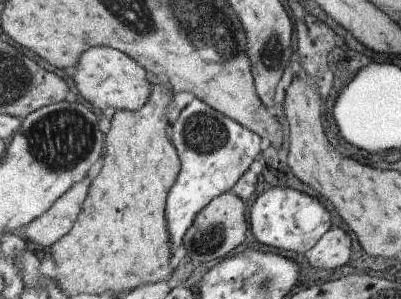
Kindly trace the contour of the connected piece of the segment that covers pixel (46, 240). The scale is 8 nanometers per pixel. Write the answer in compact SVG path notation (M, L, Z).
M86 176L82 181L76 182L70 190L67 190L53 206L41 214L37 220L26 225L21 235L42 246L48 251L54 242L60 240L65 234L68 234L77 222L78 214L82 210L82 202L86 198L86 191L90 178Z

